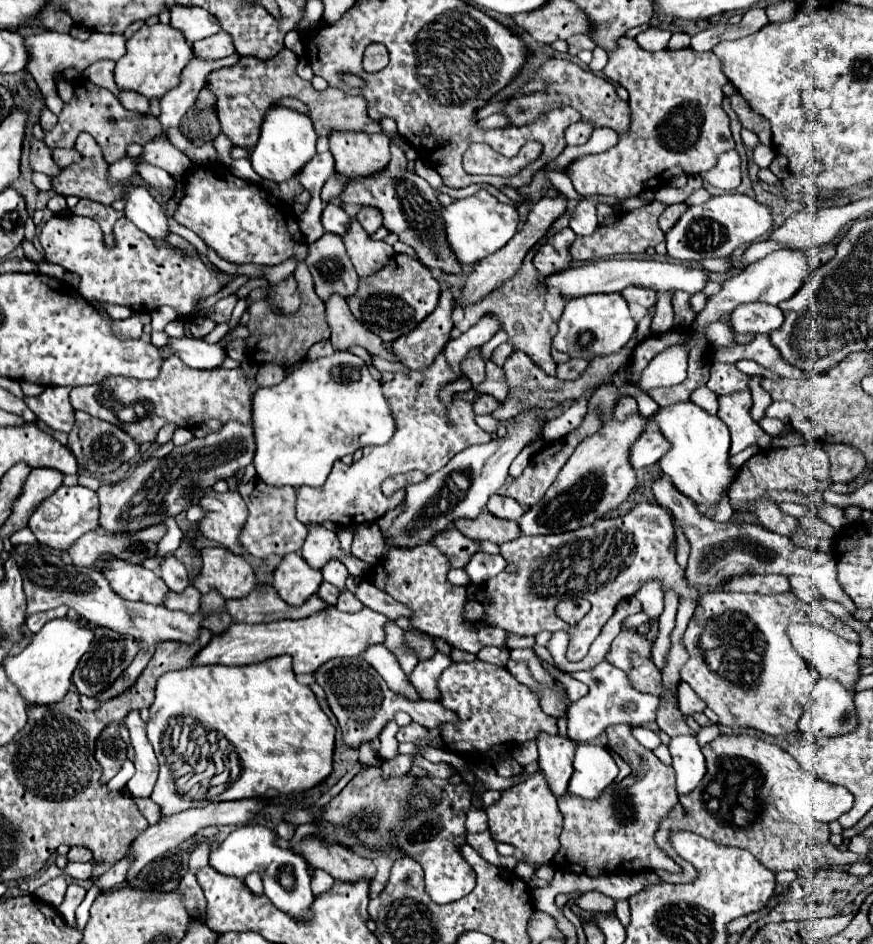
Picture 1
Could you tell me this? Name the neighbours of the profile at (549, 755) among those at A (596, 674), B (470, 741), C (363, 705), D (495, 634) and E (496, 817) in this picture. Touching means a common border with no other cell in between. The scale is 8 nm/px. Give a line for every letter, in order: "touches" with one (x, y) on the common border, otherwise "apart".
A: touches (572, 739)
B: touches (545, 732)
C: apart
D: apart
E: touches (547, 783)

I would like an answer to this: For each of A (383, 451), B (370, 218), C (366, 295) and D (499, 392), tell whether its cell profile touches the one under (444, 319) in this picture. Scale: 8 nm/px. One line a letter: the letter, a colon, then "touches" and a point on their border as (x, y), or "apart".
A: touches (429, 367)
B: apart
C: touches (421, 321)
D: apart

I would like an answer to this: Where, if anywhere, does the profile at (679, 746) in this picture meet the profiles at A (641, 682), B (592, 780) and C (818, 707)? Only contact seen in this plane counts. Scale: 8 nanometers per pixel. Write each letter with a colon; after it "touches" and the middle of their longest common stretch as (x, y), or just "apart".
A: apart
B: apart
C: apart

